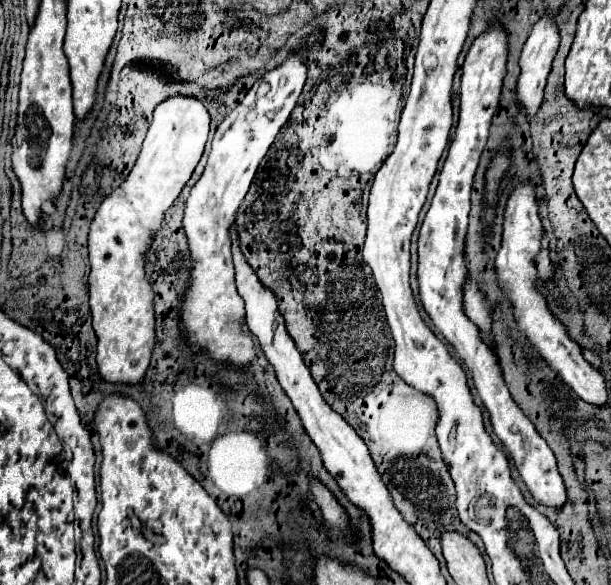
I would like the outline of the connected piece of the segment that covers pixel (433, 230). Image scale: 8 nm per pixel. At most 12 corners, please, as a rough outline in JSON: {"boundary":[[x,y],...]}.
{"boundary":[[493,25],[463,63],[459,125],[419,231],[419,293],[473,373],[493,431],[539,503],[555,455],[463,313],[471,183],[507,73]]}

